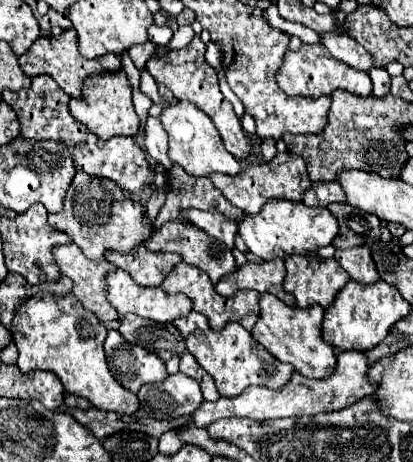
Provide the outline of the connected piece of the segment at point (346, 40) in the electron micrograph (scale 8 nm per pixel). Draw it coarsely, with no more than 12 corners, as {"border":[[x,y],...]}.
{"border":[[320,33],[336,59],[358,71],[372,69],[372,57],[350,37]]}

